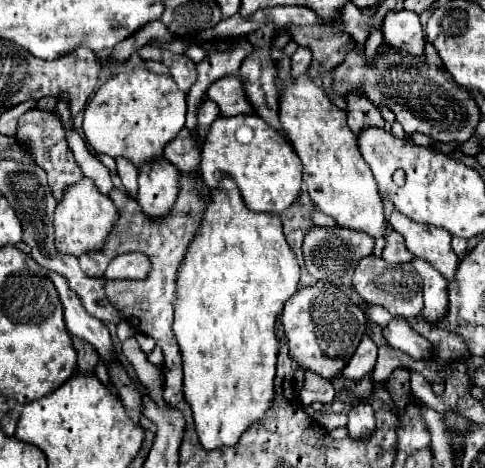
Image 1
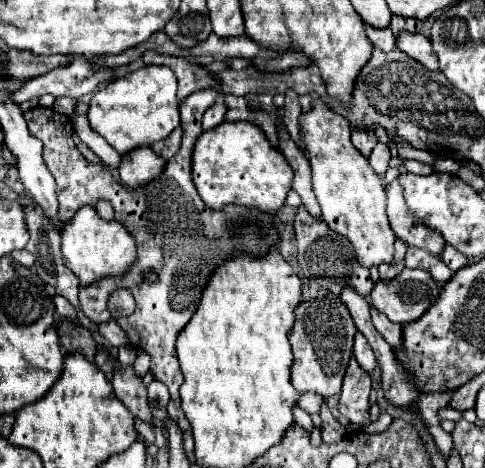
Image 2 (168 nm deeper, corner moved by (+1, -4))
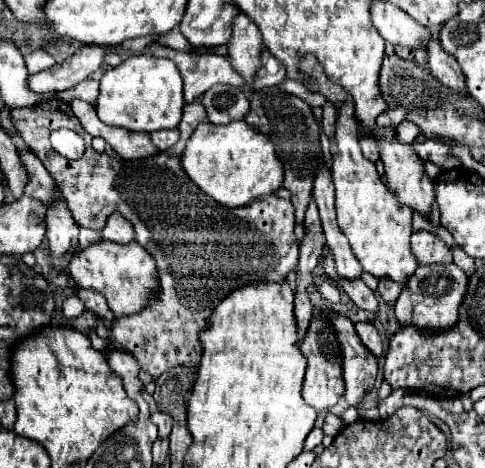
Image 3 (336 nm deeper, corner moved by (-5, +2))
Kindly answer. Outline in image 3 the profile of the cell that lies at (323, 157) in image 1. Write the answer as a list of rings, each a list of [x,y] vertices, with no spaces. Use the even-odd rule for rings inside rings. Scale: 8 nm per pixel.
[[[351,102],[341,106],[341,114],[337,116],[335,124],[337,132],[331,140],[331,154],[333,154],[333,182],[335,182],[335,196],[337,196],[337,222],[341,232],[347,236],[355,258],[361,262],[363,270],[397,284],[407,284],[407,278],[415,274],[417,262],[411,254],[409,236],[413,232],[411,216],[413,210],[403,206],[381,182],[381,176],[375,170],[375,164],[361,154],[359,146],[359,126],[355,120],[355,110]]]

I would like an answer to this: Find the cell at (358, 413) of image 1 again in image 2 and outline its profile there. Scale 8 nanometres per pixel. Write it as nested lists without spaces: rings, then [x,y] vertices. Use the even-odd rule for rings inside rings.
[[[351,358],[345,380],[343,392],[339,398],[339,412],[349,418],[349,422],[367,426],[371,422],[369,416],[369,392],[371,392],[371,378],[367,372],[359,368],[355,358]]]

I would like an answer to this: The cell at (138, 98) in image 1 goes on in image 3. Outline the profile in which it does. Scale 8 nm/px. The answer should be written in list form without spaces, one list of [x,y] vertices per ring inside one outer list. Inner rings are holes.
[[[131,56],[117,68],[111,68],[101,78],[101,92],[97,98],[97,114],[109,126],[123,126],[127,130],[155,132],[163,128],[177,128],[183,112],[183,80],[175,62],[155,56]]]

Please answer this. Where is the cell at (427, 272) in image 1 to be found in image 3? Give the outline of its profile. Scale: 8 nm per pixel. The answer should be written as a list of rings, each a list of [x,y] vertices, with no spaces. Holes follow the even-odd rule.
[[[413,232],[411,236],[411,250],[419,264],[451,264],[451,248],[431,232]]]

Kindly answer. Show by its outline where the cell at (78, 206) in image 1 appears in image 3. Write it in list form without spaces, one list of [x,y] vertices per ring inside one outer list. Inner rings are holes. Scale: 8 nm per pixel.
[[[115,242],[93,244],[71,260],[69,272],[81,288],[101,292],[107,298],[107,304],[115,316],[129,316],[141,312],[145,306],[149,306],[149,302],[159,298],[161,290],[153,256],[137,242],[131,242],[127,246],[119,246]]]

